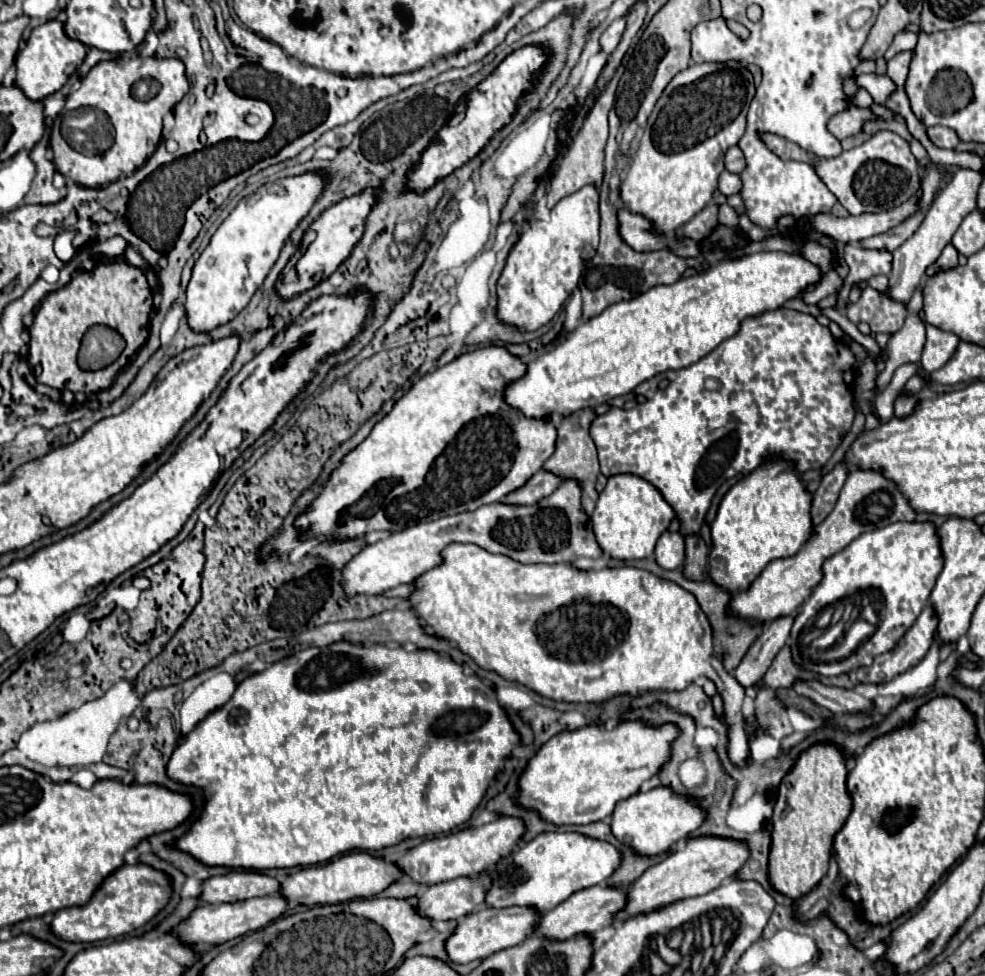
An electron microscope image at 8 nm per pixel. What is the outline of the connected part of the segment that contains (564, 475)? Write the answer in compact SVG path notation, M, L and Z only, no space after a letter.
M577 411L577 415L569 415L569 419L561 419L559 429L557 429L557 443L553 455L545 461L543 469L551 471L553 475L561 479L575 479L581 487L581 507L587 515L593 513L595 503L597 503L597 491L595 491L595 481L599 475L599 461L597 461L597 451L595 445L589 437L589 425L595 419L593 411Z

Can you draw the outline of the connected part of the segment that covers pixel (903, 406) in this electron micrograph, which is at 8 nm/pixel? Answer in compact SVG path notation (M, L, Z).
M897 397L895 415L909 415L909 411L913 411L913 403L917 403L917 397Z

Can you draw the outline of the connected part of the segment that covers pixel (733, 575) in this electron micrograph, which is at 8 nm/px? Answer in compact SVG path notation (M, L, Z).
M765 463L761 471L753 471L745 479L741 479L737 485L733 485L727 495L723 497L717 517L711 523L711 553L709 553L709 579L723 587L729 593L739 593L749 589L749 585L757 579L757 575L765 569L767 563L781 557L795 555L805 539L813 535L813 523L811 523L811 493L805 491L801 479L785 467L785 463Z

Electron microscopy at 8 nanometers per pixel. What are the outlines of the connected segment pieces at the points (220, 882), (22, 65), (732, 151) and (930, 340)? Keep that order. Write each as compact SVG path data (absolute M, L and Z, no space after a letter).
M231 871L227 875L205 879L199 899L203 903L233 903L277 893L279 887L281 885L273 877L253 871Z
M47 21L45 25L33 29L25 49L19 51L15 57L15 85L23 91L23 95L31 101L43 101L45 97L57 93L69 79L69 75L81 67L85 59L85 45L79 41L73 41L65 35L63 25L59 21Z
M729 147L725 153L725 169L731 173L741 173L745 169L745 157L739 147Z
M927 327L927 343L921 355L921 365L925 373L941 369L951 359L957 343L957 335L949 335L947 331L941 331L937 327Z

